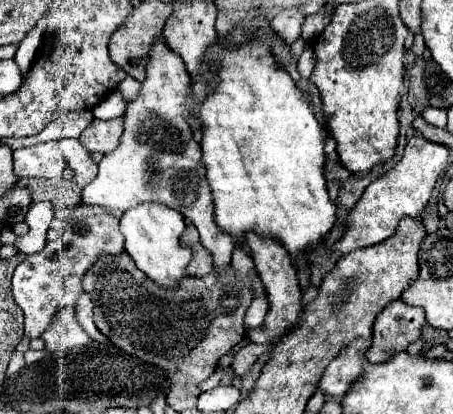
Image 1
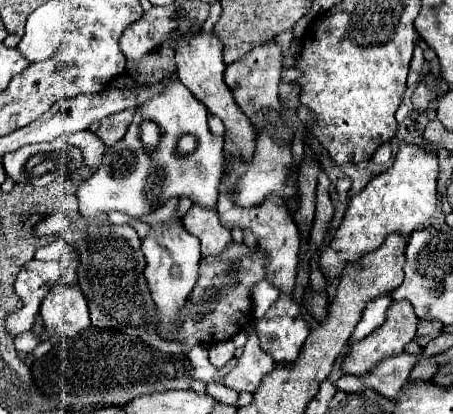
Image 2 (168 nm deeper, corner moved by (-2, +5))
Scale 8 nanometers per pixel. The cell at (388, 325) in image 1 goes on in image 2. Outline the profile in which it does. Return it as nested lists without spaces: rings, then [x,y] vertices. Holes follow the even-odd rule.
[[[401,301],[401,303],[391,303],[391,307],[387,309],[387,315],[385,315],[385,323],[375,329],[375,333],[369,333],[367,339],[355,343],[349,347],[349,351],[345,353],[345,359],[341,363],[341,371],[345,375],[355,375],[355,377],[363,377],[367,373],[371,373],[373,367],[377,367],[383,359],[387,357],[393,357],[393,355],[399,355],[403,353],[403,347],[415,337],[415,331],[417,331],[417,315],[413,313],[413,307],[409,301]]]

